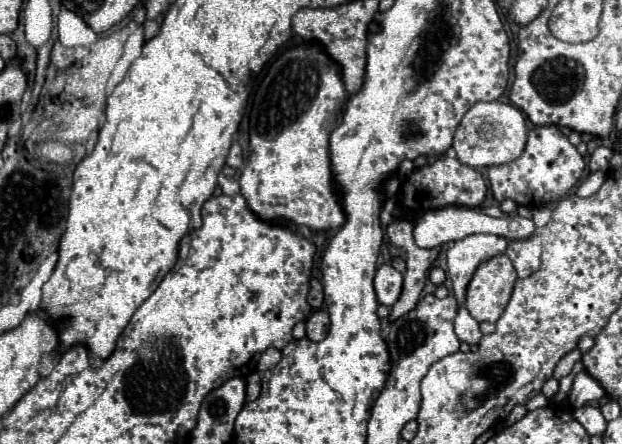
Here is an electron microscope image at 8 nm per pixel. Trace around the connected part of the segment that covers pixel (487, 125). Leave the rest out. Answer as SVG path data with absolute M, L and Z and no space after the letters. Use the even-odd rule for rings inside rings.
M476 103L460 121L452 149L456 151L456 159L468 167L490 167L504 165L520 157L526 145L526 123L524 113L510 103Z

